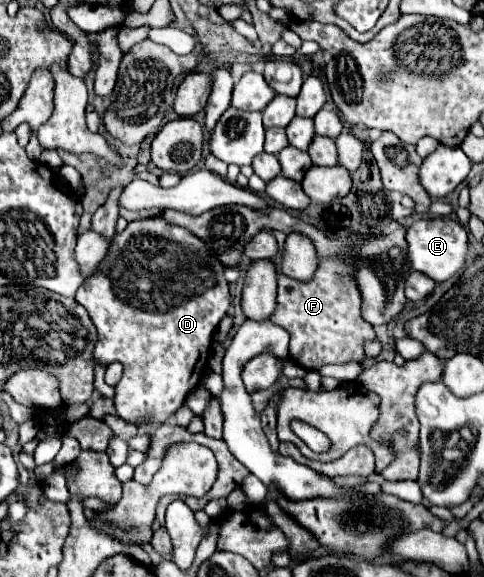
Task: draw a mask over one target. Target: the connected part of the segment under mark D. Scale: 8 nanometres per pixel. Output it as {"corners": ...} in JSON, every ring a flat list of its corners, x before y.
{"corners":[[156,215,156,217,136,219,136,221,128,223,128,227,122,233,114,235,114,239,110,243,110,249,108,249,108,255,98,265,94,275,86,277,86,281,80,285,80,289,76,293,76,301,88,311,92,323,98,329,98,341,96,341,96,347,94,347,94,361,102,363,102,365,110,365,114,361,120,361,124,365,124,375,118,381,118,385,114,387,116,389,116,395,114,395,116,413,122,419,126,419,126,421,132,421,132,423,138,423,138,425,146,425,146,423,164,423,168,417,172,417,184,405,186,395,194,387,198,387,198,383,200,383,200,379,202,379,202,375,206,371,212,335,214,335,218,323,222,321,222,317,228,313,228,307,230,307,230,289,228,289,228,281,224,279,224,265,214,255,210,255,210,251,202,243,202,239,198,239,194,233,186,231,184,227,166,223,166,219]]}

